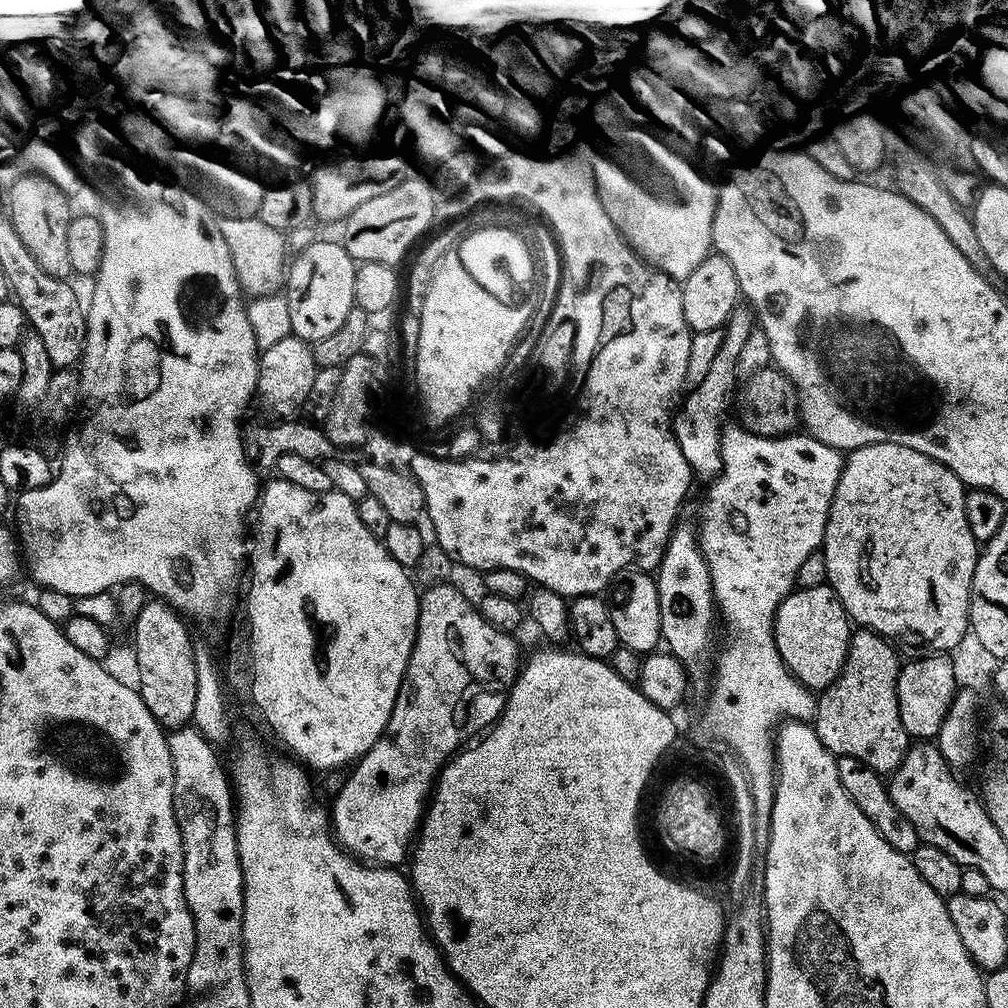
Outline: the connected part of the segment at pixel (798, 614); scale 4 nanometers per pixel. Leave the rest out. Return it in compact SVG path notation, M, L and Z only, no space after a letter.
M827 586L800 588L789 596L780 612L780 646L792 667L803 679L820 682L827 677L840 655L846 635L846 613L838 598Z

